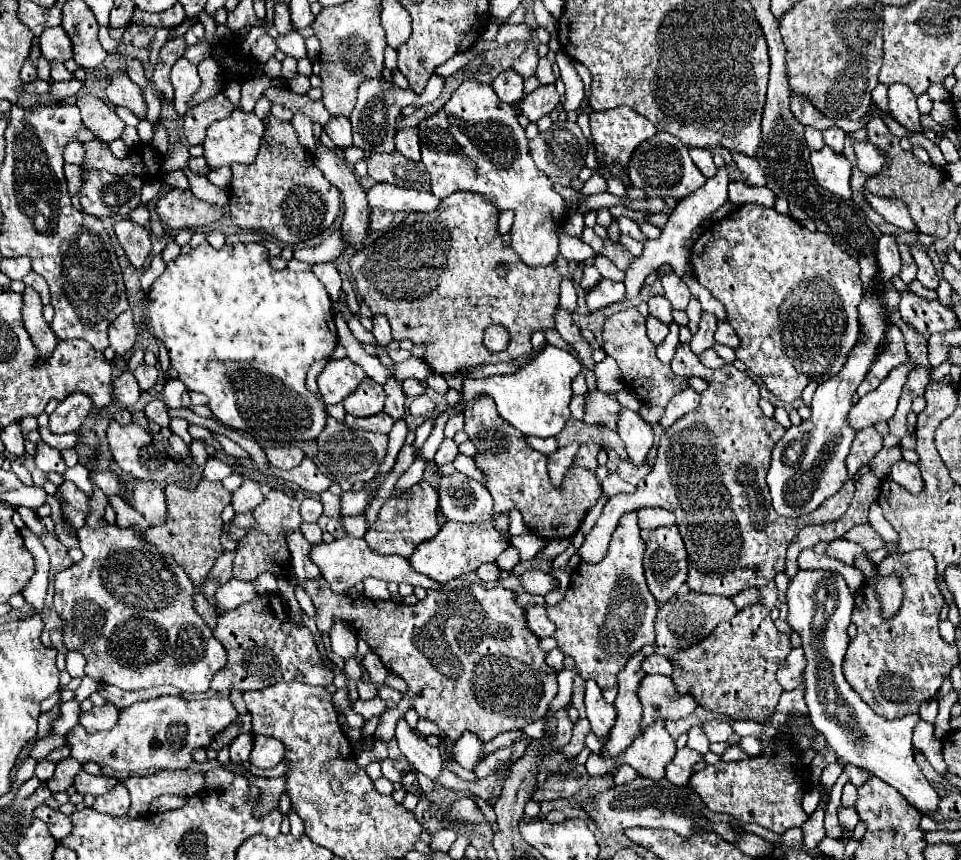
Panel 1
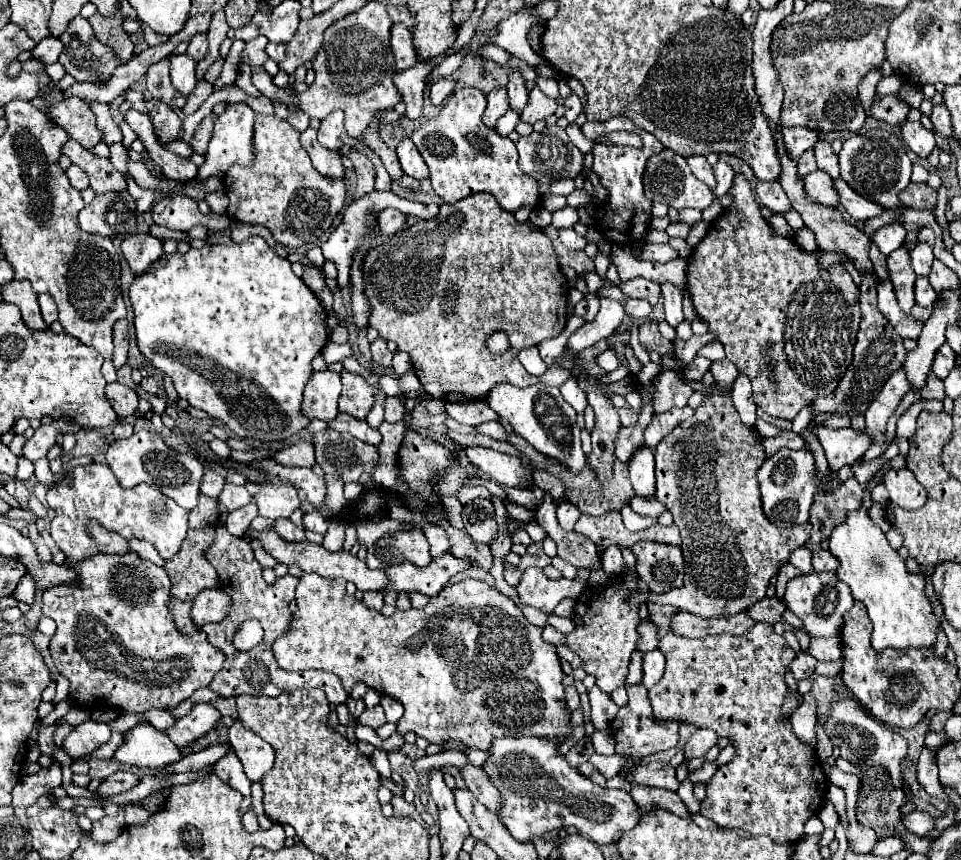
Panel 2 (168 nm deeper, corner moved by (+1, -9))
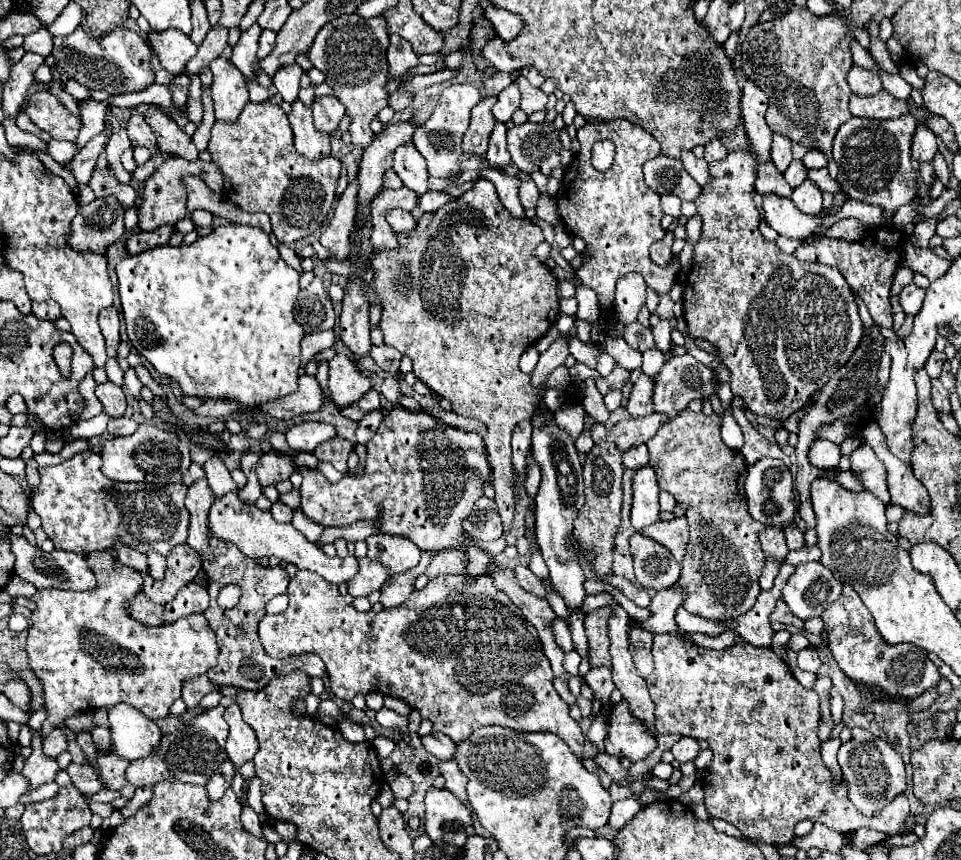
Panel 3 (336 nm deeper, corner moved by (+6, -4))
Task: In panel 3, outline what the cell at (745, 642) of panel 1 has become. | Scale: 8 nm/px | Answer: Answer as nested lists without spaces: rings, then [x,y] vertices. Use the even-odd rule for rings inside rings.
[[[657,634],[655,640],[653,640],[653,662],[655,662],[655,670],[651,676],[647,676],[647,688],[649,688],[649,694],[655,702],[655,726],[657,726],[657,734],[683,734],[683,736],[695,736],[695,738],[701,738],[701,740],[707,740],[709,742],[709,748],[713,750],[713,760],[711,764],[703,770],[703,790],[705,790],[705,806],[707,810],[713,814],[713,818],[721,818],[733,826],[737,826],[747,838],[751,840],[759,840],[759,842],[767,842],[767,844],[787,844],[793,840],[795,832],[795,824],[799,820],[811,820],[811,822],[821,822],[825,826],[829,826],[831,830],[835,832],[841,832],[841,834],[849,834],[849,832],[855,832],[859,828],[871,828],[871,830],[879,830],[879,832],[887,832],[887,834],[897,834],[897,832],[903,832],[905,828],[905,820],[909,816],[909,802],[903,796],[897,796],[893,798],[881,812],[873,814],[871,818],[861,814],[855,804],[851,804],[851,800],[847,798],[847,788],[845,788],[845,780],[839,780],[837,788],[833,784],[833,774],[829,772],[829,768],[825,766],[825,762],[821,760],[821,752],[819,752],[819,736],[817,736],[817,728],[821,724],[821,708],[819,708],[819,696],[817,692],[813,690],[805,690],[797,680],[795,676],[791,674],[789,666],[769,648],[755,648],[753,644],[749,642],[739,642],[727,650],[709,650],[709,648],[703,648],[703,646],[697,646],[693,642],[683,642],[671,634]]]

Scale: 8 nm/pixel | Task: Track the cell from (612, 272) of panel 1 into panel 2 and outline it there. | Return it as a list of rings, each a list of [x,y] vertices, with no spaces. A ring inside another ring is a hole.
[[[630,279],[630,281],[622,281],[618,285],[622,289],[622,293],[628,293],[630,297],[638,297],[638,299],[648,299],[652,305],[656,305],[658,295],[660,295],[660,285],[652,283],[648,279]]]

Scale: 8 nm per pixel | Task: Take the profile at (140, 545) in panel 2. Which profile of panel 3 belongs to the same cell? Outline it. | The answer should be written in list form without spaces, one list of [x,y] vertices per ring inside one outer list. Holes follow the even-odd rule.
[[[149,552],[147,558],[149,558],[149,574],[151,574],[155,580],[163,580],[166,570],[165,556],[161,556],[158,552]]]

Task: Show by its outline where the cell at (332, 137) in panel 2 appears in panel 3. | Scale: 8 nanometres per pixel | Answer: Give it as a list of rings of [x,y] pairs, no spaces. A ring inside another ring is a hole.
[[[315,96],[311,108],[313,108],[313,120],[317,130],[327,134],[337,130],[341,118],[345,116],[345,106],[335,96]]]

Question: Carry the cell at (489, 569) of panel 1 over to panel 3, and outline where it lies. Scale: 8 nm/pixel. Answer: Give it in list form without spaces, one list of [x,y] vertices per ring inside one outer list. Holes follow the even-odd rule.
[[[517,566],[515,568],[515,576],[517,576],[521,588],[525,588],[527,592],[533,592],[539,598],[547,598],[547,590],[545,590],[543,582],[527,566]]]

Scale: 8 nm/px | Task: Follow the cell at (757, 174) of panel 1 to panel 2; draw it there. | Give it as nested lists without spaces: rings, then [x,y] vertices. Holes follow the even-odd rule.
[[[756,179],[756,193],[758,193],[758,201],[764,207],[770,207],[774,213],[784,213],[784,211],[792,209],[786,193],[782,191],[782,187],[776,181],[758,181]]]

